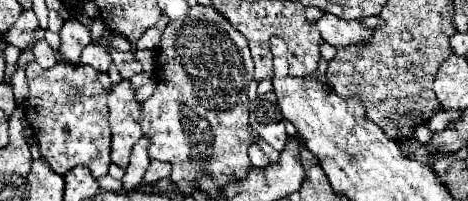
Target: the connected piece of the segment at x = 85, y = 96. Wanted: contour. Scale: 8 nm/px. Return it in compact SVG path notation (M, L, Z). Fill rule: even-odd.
M35 62L27 66L29 96L25 106L25 118L33 126L43 158L57 174L65 174L75 166L87 166L95 178L101 178L109 170L109 116L107 96L113 82L107 72L97 72L91 66L67 64L53 66L49 70L39 68Z

